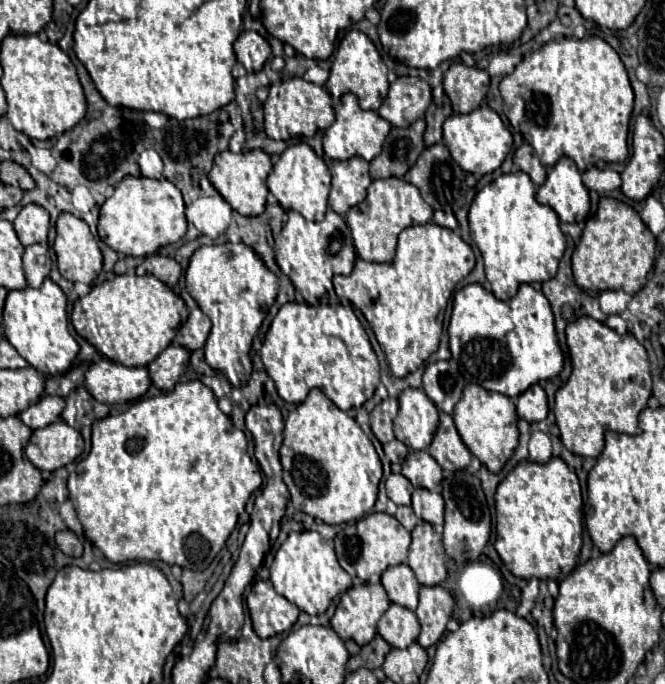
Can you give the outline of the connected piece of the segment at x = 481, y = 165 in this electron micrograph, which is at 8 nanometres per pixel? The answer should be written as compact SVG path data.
M484 106L476 108L470 114L450 116L450 120L446 120L444 124L444 146L450 150L452 158L462 170L474 174L476 178L482 178L484 174L490 174L502 166L506 154L512 150L512 134L500 120L500 116Z

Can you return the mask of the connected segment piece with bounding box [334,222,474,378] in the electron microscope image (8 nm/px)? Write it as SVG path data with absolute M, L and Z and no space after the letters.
M434 222L424 226L410 226L398 236L396 256L390 264L372 264L366 260L356 260L356 266L350 276L334 276L334 290L338 298L346 298L352 306L356 306L364 318L368 320L380 348L386 354L392 376L404 378L416 368L420 368L430 354L438 350L440 334L442 334L442 318L448 306L448 300L456 288L456 284L466 278L474 268L474 252L472 248L452 230L442 228Z

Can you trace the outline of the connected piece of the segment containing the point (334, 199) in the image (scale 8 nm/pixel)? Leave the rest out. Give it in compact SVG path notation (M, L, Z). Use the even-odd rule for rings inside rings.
M350 158L346 162L330 162L332 172L332 190L330 190L330 208L344 216L352 206L360 204L366 198L366 190L372 184L368 174L368 162L362 158Z

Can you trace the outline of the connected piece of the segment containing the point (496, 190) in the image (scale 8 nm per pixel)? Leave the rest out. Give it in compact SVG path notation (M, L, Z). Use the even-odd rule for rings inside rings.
M510 172L484 186L470 206L470 236L482 252L486 278L498 300L514 296L522 282L532 284L554 278L558 262L566 250L566 240L556 212L540 206L534 196L536 186L530 176L524 172Z

